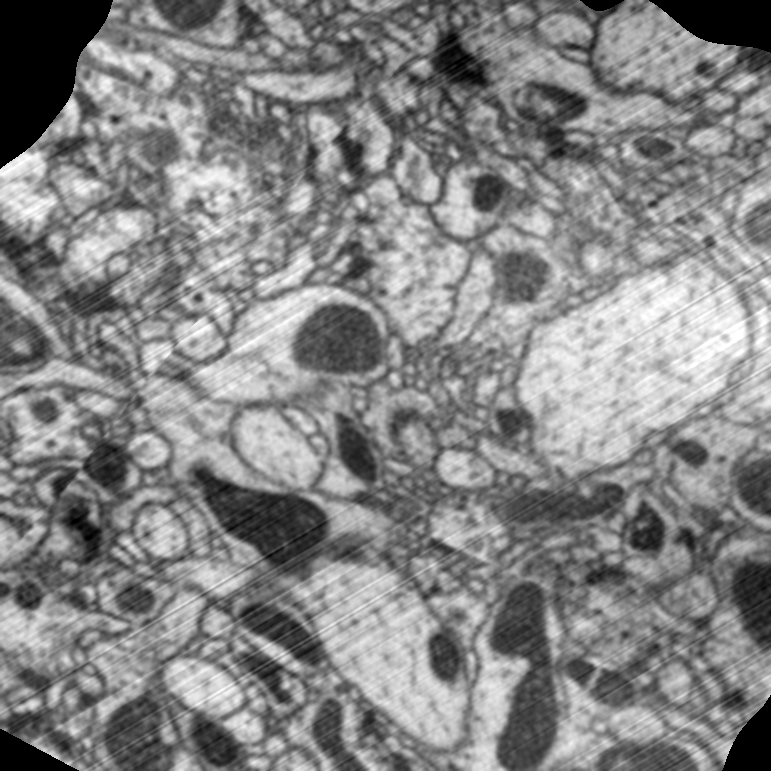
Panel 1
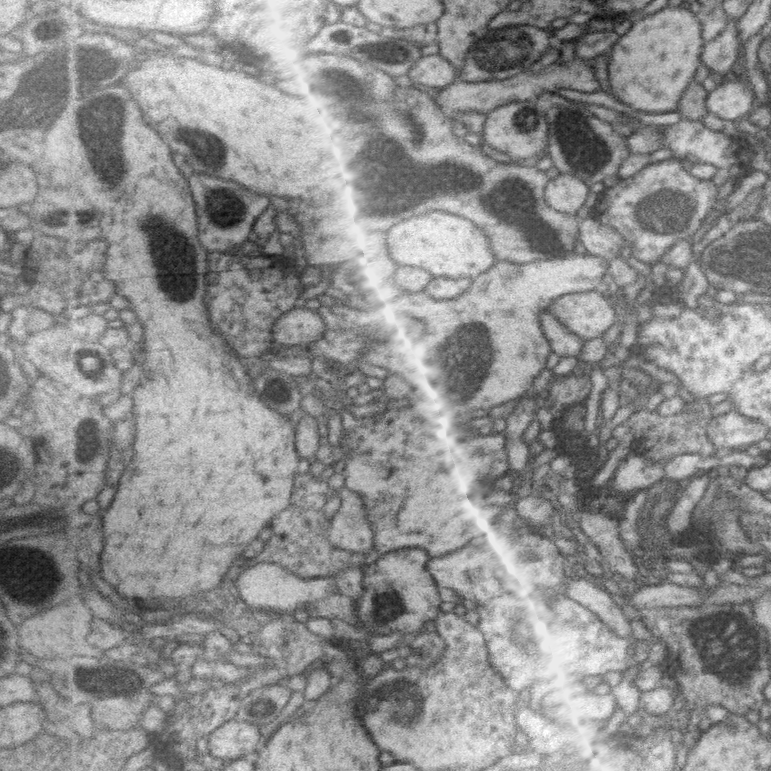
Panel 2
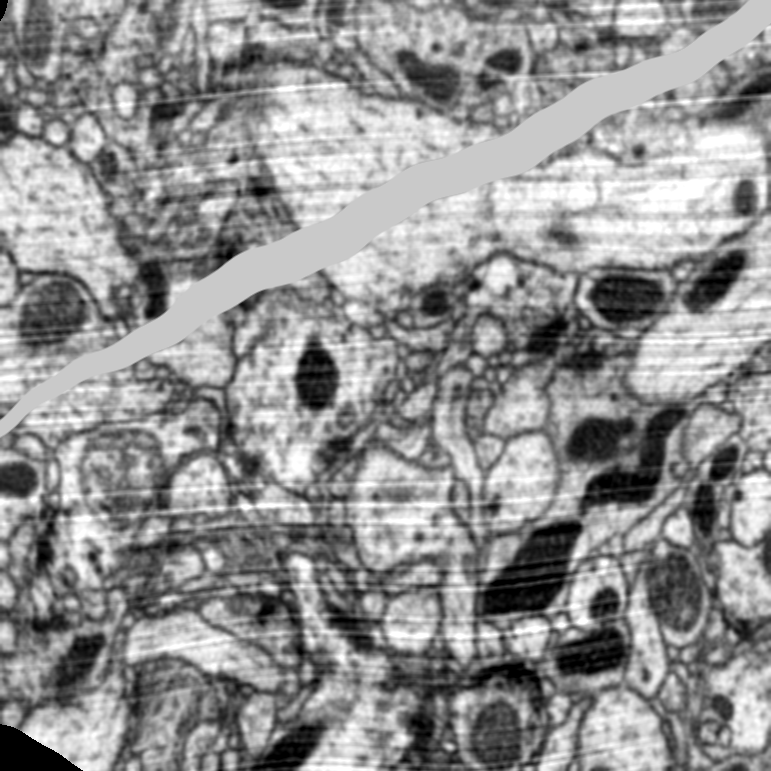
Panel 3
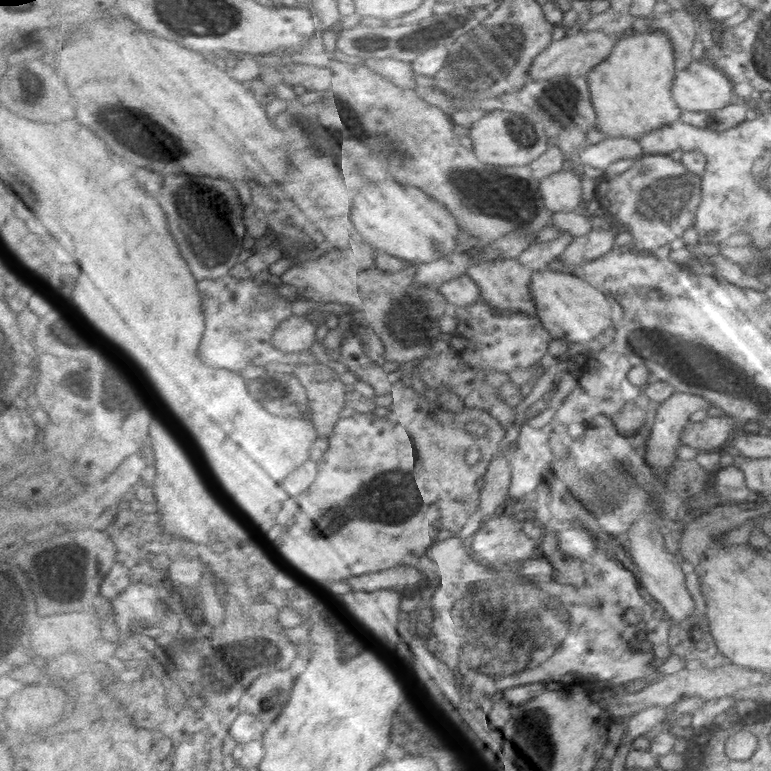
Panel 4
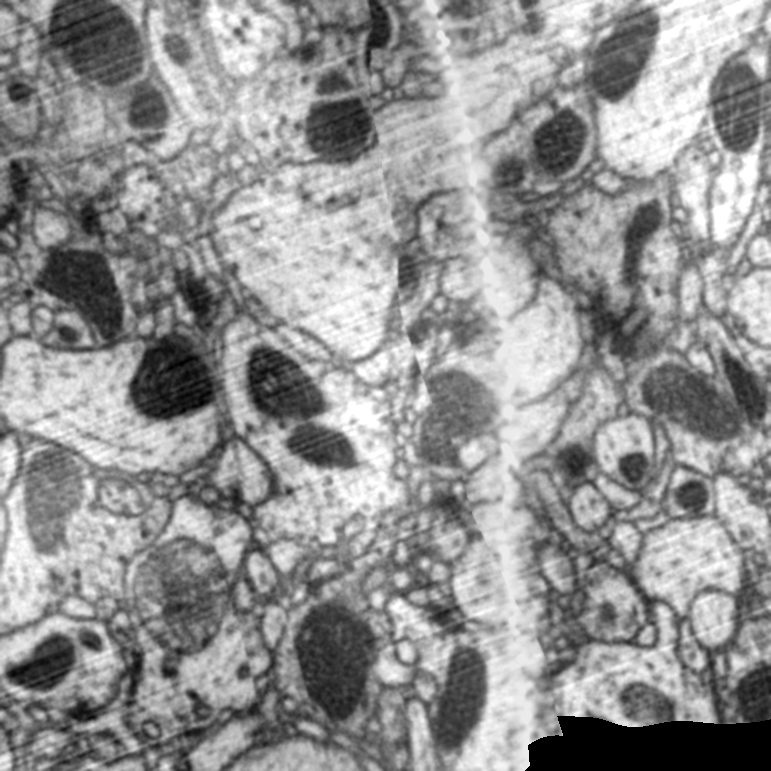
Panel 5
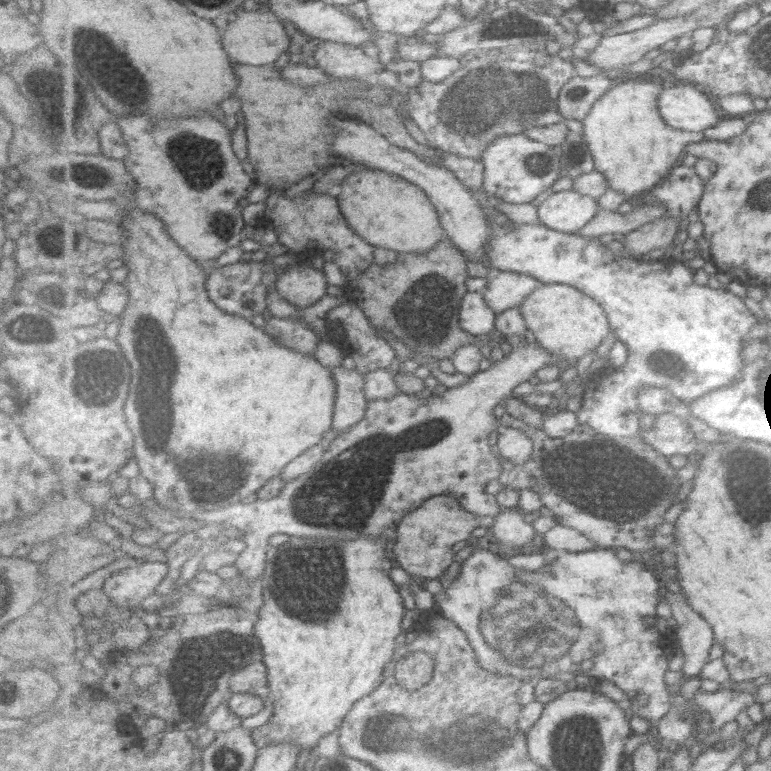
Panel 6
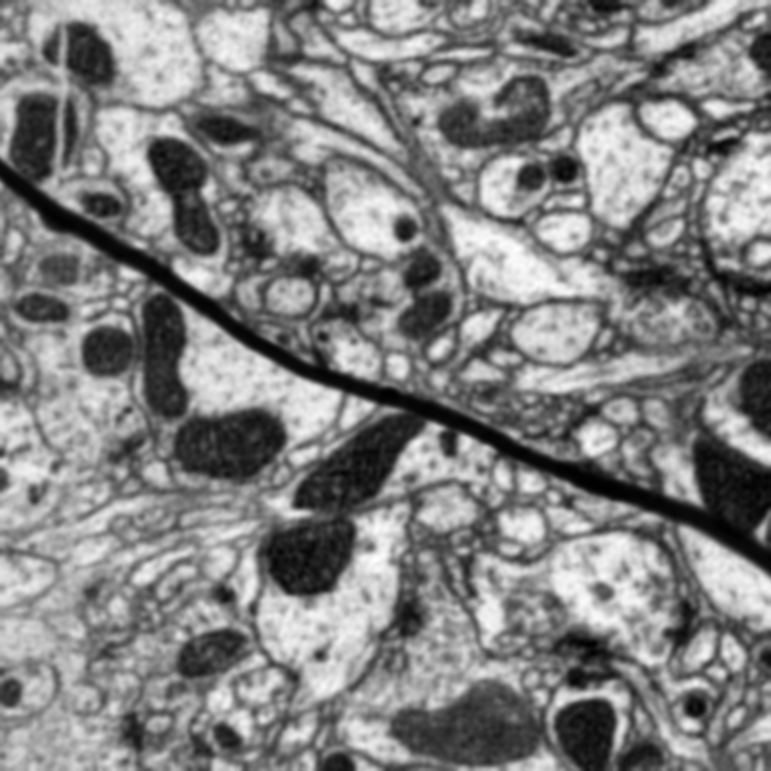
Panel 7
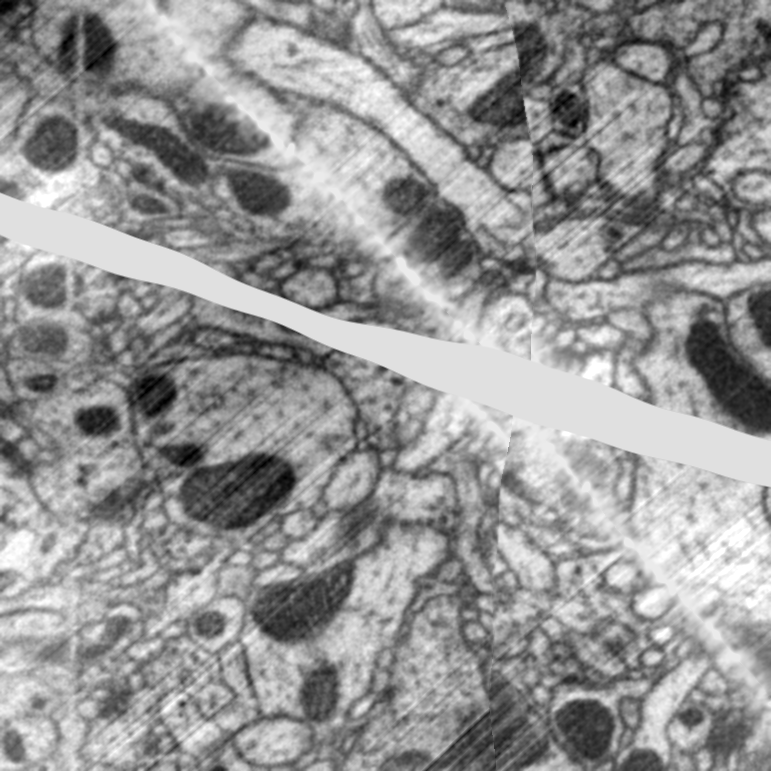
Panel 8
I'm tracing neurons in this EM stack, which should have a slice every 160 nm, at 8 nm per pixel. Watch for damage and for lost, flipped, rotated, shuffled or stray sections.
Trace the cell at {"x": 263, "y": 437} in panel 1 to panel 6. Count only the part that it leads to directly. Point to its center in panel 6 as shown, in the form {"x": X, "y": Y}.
{"x": 390, "y": 212}

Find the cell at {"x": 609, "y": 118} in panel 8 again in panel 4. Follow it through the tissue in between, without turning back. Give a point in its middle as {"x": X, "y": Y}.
{"x": 633, "y": 89}

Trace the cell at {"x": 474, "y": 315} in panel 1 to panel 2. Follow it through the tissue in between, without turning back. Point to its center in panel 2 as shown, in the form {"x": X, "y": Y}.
{"x": 351, "y": 530}

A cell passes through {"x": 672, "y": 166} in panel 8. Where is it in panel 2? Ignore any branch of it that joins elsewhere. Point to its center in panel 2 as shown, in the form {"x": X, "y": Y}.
{"x": 486, "y": 349}

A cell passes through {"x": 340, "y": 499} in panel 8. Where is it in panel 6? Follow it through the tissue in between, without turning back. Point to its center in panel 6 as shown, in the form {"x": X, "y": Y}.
{"x": 351, "y": 401}

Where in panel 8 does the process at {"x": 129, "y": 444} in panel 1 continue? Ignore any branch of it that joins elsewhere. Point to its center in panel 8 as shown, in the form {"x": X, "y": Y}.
{"x": 571, "y": 169}

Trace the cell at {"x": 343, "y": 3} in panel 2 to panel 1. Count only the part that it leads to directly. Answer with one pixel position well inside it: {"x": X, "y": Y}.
{"x": 246, "y": 726}

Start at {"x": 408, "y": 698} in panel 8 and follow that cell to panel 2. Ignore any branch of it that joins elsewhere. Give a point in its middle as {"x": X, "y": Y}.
{"x": 460, "y": 716}

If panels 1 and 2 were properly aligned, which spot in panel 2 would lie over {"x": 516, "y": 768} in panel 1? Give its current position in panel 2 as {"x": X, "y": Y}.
{"x": 98, "y": 98}

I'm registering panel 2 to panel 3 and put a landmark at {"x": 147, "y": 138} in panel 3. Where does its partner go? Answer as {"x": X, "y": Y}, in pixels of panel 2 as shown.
{"x": 222, "y": 674}

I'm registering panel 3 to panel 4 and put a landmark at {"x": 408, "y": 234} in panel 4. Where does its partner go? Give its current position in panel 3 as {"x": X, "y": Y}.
{"x": 521, "y": 470}

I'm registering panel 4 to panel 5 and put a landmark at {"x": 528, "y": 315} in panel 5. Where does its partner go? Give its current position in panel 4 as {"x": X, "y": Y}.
{"x": 354, "y": 218}

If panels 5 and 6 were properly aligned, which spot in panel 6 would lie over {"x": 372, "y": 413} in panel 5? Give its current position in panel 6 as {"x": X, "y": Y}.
{"x": 386, "y": 404}

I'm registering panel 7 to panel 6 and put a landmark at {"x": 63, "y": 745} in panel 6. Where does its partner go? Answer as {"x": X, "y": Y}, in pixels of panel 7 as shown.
{"x": 64, "y": 743}

